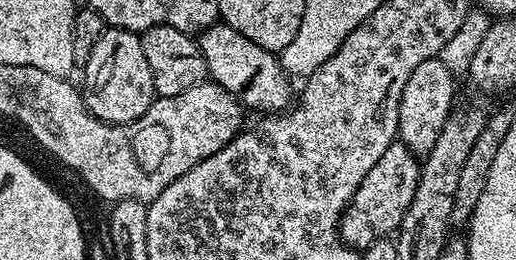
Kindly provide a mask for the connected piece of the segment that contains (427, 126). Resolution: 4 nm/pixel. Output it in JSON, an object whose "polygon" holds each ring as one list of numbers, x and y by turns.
{"polygon":[[438,56,430,60,422,60,422,64,418,64,418,68,414,68,410,80,406,80,406,89,402,92,402,104,398,108,398,128,396,132,399,141,403,142,406,148,410,148,413,154,423,156,430,152,430,148,434,148,434,140,438,140,438,132,442,132,448,115,454,109,452,101,456,98,455,81,457,82,457,79,454,77,452,70]]}

